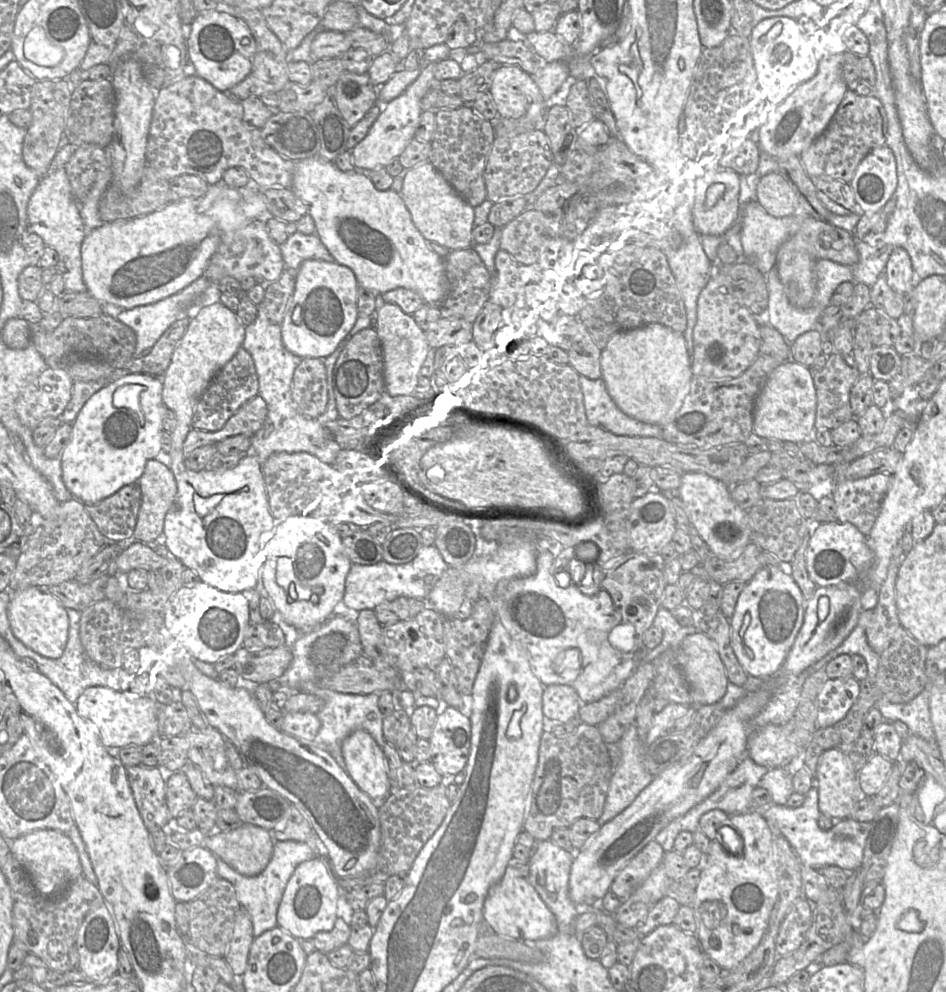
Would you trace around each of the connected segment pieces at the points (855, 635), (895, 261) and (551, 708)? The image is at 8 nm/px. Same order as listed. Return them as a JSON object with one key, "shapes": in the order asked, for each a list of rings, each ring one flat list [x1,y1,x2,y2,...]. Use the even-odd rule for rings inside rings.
{"shapes":[[[862,609,858,623,844,642,833,651,833,657,839,654,860,655,867,664,868,680,875,685,879,665,879,655,870,647,865,629,873,617,873,609]],[[895,248,889,256,884,274,887,284,900,297,912,286,913,267,907,251]],[[552,684,544,686,543,713,551,720,567,723,578,718,581,704,579,696,572,685]]]}

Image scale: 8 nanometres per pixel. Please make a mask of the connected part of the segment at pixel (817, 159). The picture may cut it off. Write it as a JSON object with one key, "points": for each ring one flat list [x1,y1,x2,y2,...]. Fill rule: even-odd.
{"points":[[847,89,827,128,799,158,810,177,832,178,849,183,867,154,883,145,886,145,886,138,879,101,873,95,859,95]]}

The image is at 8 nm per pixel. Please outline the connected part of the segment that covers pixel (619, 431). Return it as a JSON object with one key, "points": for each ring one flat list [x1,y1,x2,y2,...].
{"points":[[579,375,579,385,589,424,621,436,663,438,660,425,641,422,624,414,610,397,602,378]]}

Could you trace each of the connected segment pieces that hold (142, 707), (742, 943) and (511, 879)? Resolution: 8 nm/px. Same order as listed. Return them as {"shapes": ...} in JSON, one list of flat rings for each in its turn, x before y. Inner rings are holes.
{"shapes":[[[89,687,77,699,75,706,77,713,93,725,105,748,142,746,159,734,157,705,149,698,132,691]],[[742,812,729,815,727,824,734,828,743,839,743,853,733,855,722,846,722,839,716,833,716,838,710,840,706,857,701,857,701,874,692,904,694,917,697,924,696,936,700,947,724,972,732,971,755,949,763,937,766,922,772,914,776,904,779,885,778,873,774,863,774,849,771,831,767,820,755,812]],[[512,864,507,866,500,880,490,888,483,905,483,917,498,934,515,939,538,941,557,931,553,913,528,879]]]}

